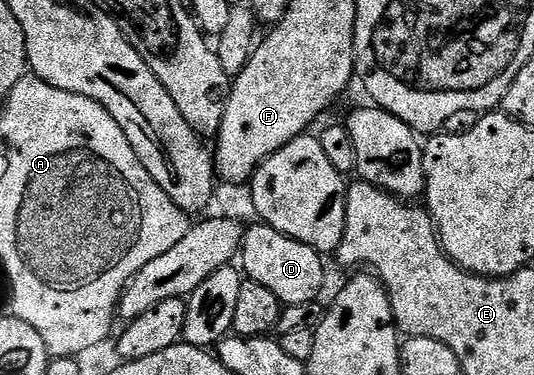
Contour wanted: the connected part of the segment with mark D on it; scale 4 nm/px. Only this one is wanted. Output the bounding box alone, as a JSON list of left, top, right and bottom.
[241,222,323,306]

